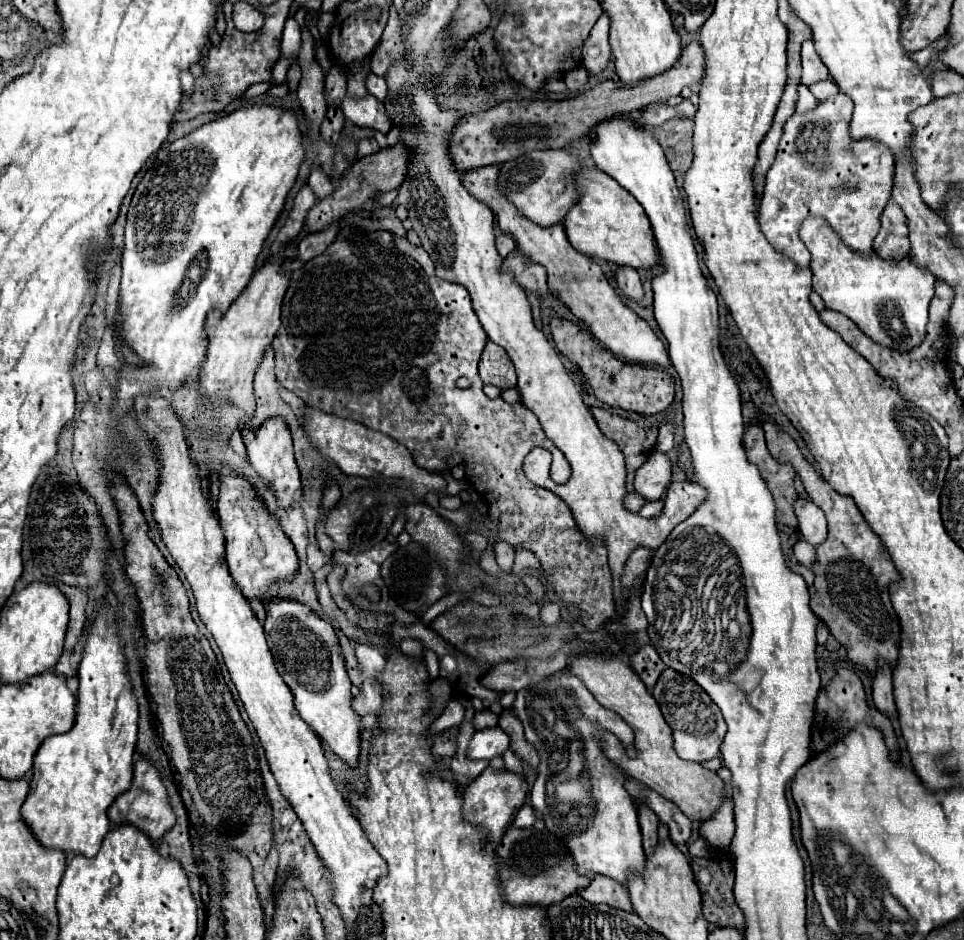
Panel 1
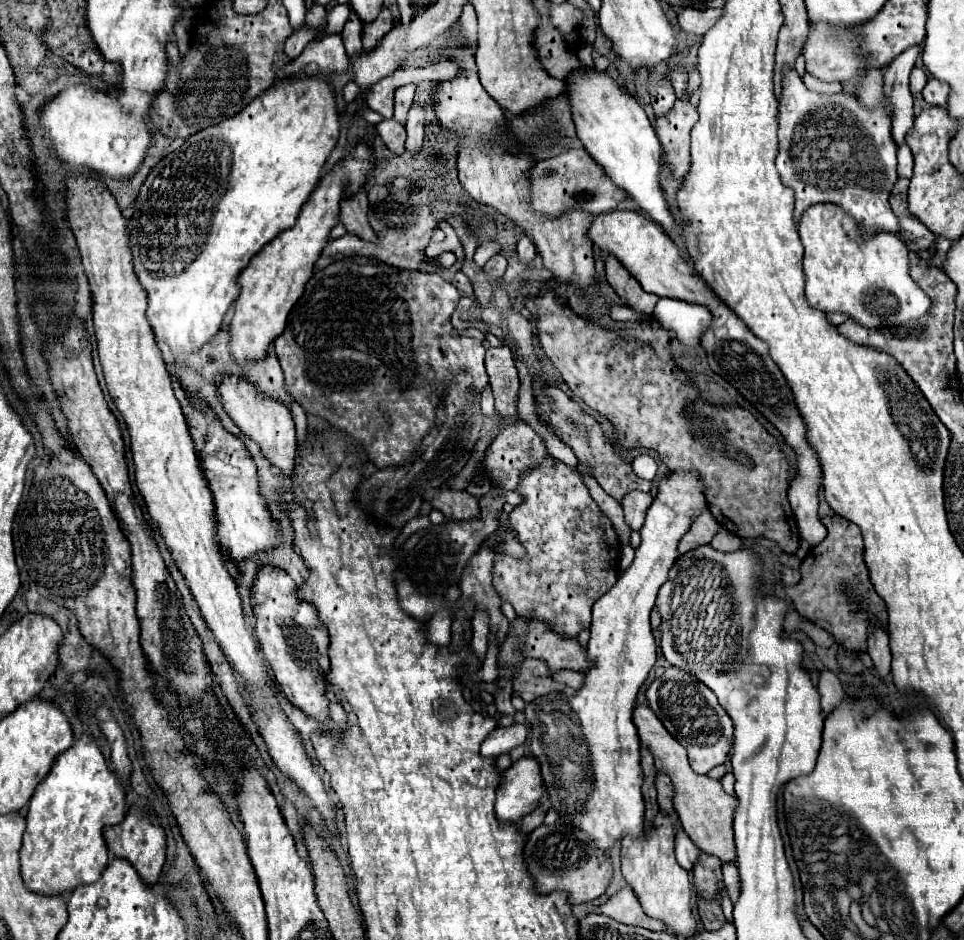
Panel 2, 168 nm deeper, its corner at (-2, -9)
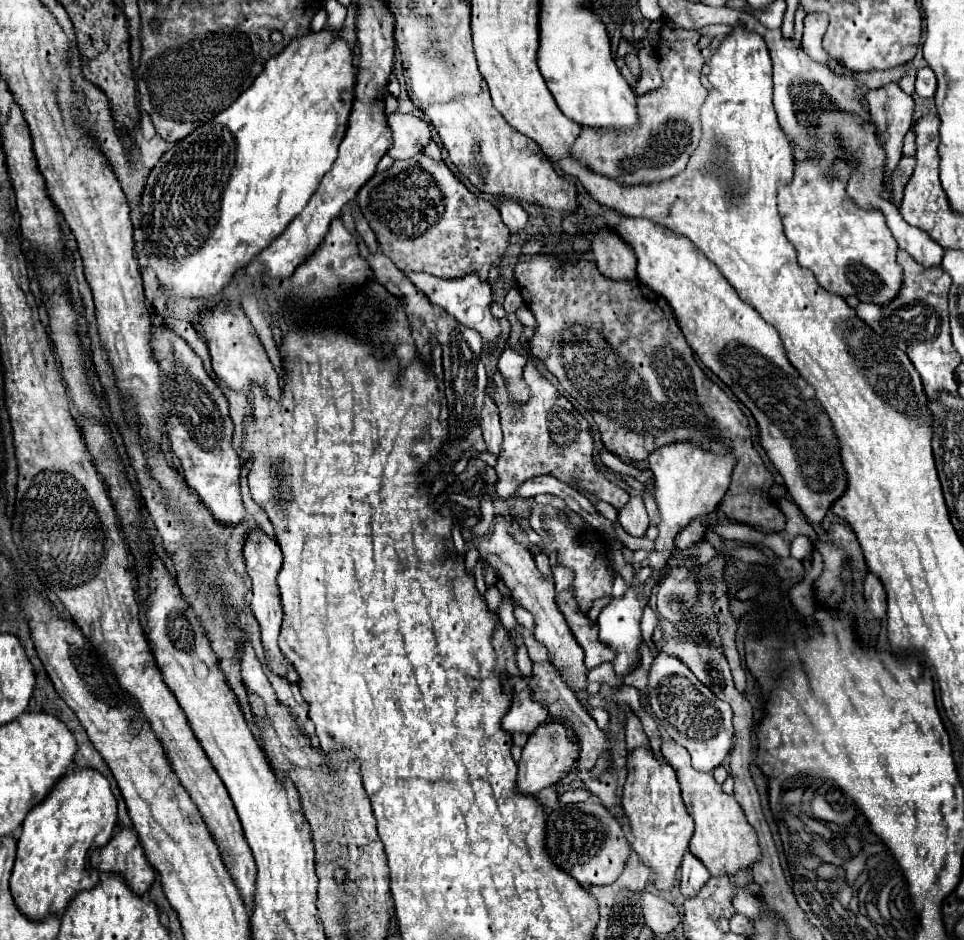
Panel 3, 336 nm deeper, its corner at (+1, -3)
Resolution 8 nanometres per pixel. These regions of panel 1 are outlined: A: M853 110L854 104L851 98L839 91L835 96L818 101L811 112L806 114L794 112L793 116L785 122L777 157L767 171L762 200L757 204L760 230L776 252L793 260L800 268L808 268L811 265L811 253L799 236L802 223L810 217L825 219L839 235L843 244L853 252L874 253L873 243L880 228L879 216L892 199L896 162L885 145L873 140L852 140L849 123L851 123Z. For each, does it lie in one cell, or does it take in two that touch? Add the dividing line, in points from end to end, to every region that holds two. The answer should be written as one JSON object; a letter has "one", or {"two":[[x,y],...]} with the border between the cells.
{"A":"one"}

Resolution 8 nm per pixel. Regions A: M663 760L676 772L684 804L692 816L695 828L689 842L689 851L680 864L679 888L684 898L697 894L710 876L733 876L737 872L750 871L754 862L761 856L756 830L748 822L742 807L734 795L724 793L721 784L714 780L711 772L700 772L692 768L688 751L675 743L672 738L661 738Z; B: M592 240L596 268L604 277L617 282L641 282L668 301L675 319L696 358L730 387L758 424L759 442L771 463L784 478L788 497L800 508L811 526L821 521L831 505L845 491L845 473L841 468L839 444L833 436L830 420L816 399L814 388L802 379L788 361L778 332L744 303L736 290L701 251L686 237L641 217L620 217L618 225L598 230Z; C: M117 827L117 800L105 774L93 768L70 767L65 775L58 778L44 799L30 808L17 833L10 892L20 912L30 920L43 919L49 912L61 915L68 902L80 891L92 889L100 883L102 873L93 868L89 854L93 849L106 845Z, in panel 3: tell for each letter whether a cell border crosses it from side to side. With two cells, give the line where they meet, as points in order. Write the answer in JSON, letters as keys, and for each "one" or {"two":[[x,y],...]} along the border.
{"A":{"two":[[689,852],[705,866],[711,875]]},"B":{"two":[[612,228],[613,232],[632,250],[636,260],[636,278],[638,280]]},"C":"one"}

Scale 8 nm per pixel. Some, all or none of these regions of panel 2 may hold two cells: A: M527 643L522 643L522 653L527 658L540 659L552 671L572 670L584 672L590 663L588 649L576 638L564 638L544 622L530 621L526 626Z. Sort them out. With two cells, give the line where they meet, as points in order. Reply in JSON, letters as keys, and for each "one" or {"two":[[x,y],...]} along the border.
{"A":"one"}

